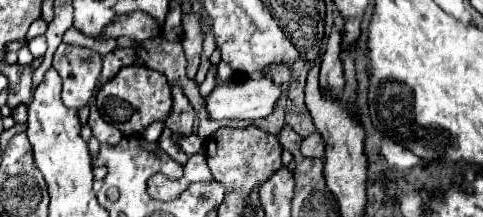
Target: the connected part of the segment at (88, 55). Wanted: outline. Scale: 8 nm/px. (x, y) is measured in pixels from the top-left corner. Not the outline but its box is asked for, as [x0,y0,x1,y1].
[52,44,102,110]

